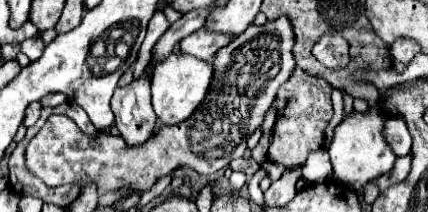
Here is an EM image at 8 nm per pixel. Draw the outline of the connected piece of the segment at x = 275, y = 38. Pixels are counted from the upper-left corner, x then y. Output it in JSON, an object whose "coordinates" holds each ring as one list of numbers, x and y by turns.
{"coordinates":[[280,16,264,26,252,24,244,34,236,36,228,48,220,48,220,52,216,52,216,72,200,108,176,126,162,126,140,146,126,146,120,136,106,132,88,136,80,132,68,116,54,114,30,140,26,148,26,168,50,186,80,184,80,188,84,188,88,184,96,184,98,196,118,192,122,188,130,188,128,196,146,192,160,178,184,166,210,176,226,168,232,160,242,158,248,136,264,122,278,88,296,68,292,44,294,32,288,16]]}

